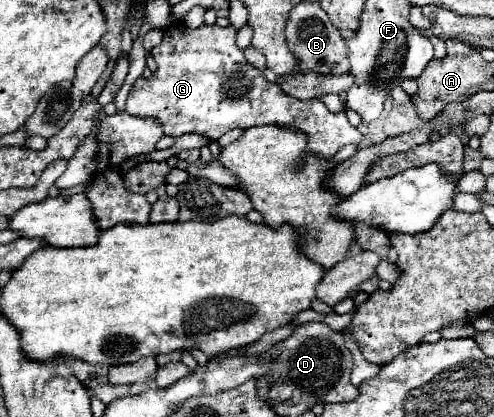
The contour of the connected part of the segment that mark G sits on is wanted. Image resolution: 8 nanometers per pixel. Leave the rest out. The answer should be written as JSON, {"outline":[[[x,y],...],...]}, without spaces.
{"outline":[[[173,24],[173,26],[169,26],[169,28],[163,32],[163,42],[161,42],[157,48],[151,50],[151,54],[153,54],[153,58],[155,58],[155,62],[157,62],[157,72],[153,72],[153,76],[151,76],[149,80],[145,80],[145,78],[135,80],[135,84],[133,84],[133,88],[131,88],[129,96],[127,96],[127,108],[125,108],[125,110],[127,110],[129,114],[133,114],[133,116],[145,116],[145,118],[151,118],[151,114],[153,114],[153,118],[159,118],[159,120],[155,120],[155,122],[159,122],[159,124],[163,126],[163,132],[165,132],[167,136],[181,136],[181,134],[187,134],[187,132],[195,132],[195,134],[205,136],[207,140],[219,140],[219,136],[223,136],[223,134],[225,134],[227,130],[231,130],[231,128],[253,128],[253,126],[265,126],[265,124],[277,124],[277,126],[285,126],[285,128],[297,128],[297,130],[305,132],[307,138],[309,138],[307,150],[309,150],[311,154],[319,156],[319,158],[331,158],[337,150],[341,150],[343,146],[347,146],[347,144],[351,144],[351,142],[361,144],[363,134],[361,134],[357,128],[353,128],[353,126],[349,124],[345,110],[341,110],[341,112],[329,112],[327,106],[325,106],[321,100],[297,100],[297,98],[293,98],[293,96],[287,96],[277,84],[269,82],[257,68],[249,66],[249,62],[245,60],[243,52],[241,52],[241,50],[237,48],[237,44],[235,44],[235,36],[237,36],[237,32],[235,32],[231,26],[219,28],[219,26],[205,26],[205,24],[203,24],[203,26],[199,26],[197,30],[191,30],[191,28],[187,28],[185,24]]]}

